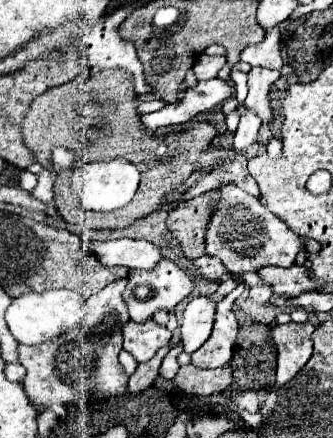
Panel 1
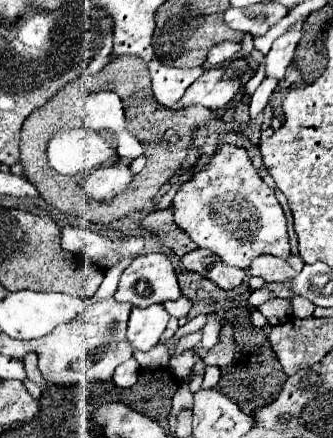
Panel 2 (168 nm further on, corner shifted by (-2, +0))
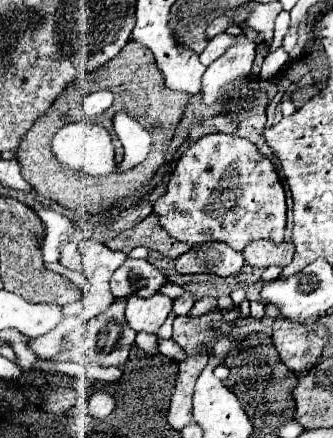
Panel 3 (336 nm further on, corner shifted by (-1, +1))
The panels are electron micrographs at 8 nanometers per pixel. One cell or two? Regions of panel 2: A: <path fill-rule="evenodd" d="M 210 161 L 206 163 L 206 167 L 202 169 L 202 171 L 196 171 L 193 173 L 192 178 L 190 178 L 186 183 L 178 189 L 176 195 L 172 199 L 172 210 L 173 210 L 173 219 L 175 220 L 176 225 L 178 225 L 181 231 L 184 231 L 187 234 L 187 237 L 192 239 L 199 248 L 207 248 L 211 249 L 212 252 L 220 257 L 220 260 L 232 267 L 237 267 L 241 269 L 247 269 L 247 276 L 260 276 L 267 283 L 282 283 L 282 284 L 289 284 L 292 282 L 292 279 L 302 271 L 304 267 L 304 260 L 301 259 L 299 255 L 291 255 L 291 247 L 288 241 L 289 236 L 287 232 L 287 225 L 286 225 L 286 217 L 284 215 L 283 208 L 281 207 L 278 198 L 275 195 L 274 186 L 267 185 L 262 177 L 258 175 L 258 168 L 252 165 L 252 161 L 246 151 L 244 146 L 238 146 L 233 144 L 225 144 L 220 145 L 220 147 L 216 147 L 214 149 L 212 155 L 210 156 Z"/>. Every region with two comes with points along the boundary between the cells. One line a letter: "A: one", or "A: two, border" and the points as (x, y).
A: two, border (290, 255), (283, 258), (269, 253), (259, 254), (250, 262), (247, 268)

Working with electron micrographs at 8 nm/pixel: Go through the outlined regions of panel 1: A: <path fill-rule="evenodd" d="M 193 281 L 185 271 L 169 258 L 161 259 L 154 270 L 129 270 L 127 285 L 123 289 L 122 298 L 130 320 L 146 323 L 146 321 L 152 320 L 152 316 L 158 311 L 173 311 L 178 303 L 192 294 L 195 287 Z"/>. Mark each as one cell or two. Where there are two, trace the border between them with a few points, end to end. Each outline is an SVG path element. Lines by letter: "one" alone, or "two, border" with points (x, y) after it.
A: one

